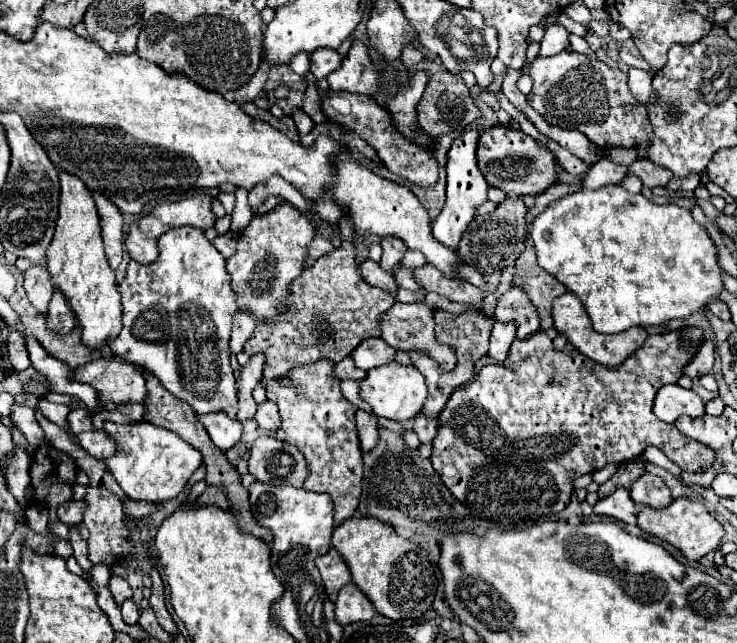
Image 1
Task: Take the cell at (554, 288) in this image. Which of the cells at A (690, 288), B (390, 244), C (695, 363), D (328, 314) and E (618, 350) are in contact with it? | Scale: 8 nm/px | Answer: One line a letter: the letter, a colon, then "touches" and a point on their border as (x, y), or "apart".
A: touches (543, 268)
B: apart
C: apart
D: apart
E: touches (552, 304)

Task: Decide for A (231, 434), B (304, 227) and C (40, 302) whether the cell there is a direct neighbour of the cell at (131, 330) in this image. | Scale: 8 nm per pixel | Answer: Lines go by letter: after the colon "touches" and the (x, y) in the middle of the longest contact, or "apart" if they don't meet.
A: touches (218, 410)
B: touches (230, 286)
C: apart

